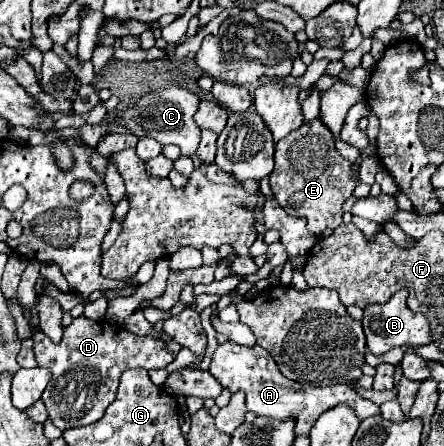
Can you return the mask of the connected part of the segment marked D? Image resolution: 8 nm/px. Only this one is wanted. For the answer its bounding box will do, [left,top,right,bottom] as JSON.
[32,316,176,430]

